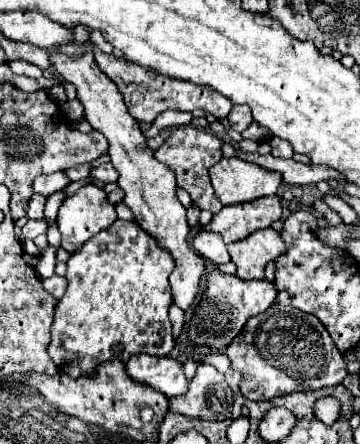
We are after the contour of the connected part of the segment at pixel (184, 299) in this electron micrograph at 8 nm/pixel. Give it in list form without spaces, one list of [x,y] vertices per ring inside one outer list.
[[[87,51],[83,57],[59,57],[59,53],[49,55],[51,65],[55,67],[55,73],[63,77],[65,81],[73,83],[77,87],[77,99],[85,107],[85,119],[91,123],[91,127],[99,133],[105,135],[109,141],[109,155],[111,163],[119,173],[119,187],[125,191],[123,203],[133,211],[135,221],[157,241],[157,245],[165,251],[171,253],[175,261],[175,269],[169,275],[171,291],[173,291],[173,301],[187,311],[193,299],[199,295],[199,285],[201,277],[205,275],[205,261],[193,253],[189,245],[189,233],[191,227],[185,217],[185,207],[177,199],[177,183],[175,183],[175,173],[171,169],[163,167],[159,161],[155,161],[153,151],[147,147],[147,141],[141,133],[141,127],[135,119],[131,119],[121,93],[113,81],[101,69],[95,65],[91,51]]]

